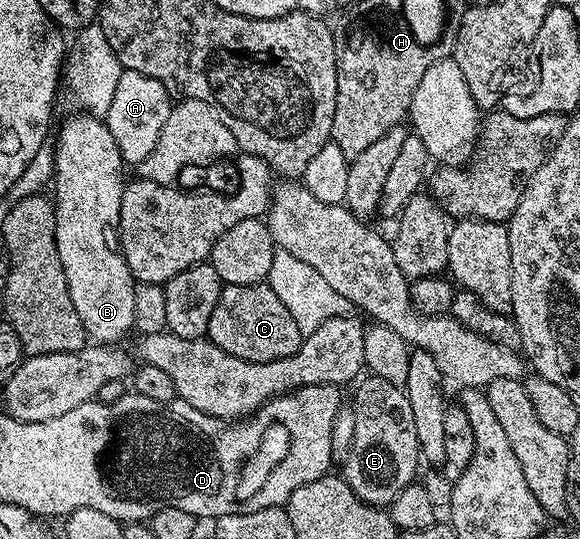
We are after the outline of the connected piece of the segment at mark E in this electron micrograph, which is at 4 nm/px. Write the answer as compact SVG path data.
M365 379L355 391L353 406L357 425L353 428L353 445L349 457L345 457L341 465L341 474L361 501L370 507L387 509L401 489L416 482L415 470L421 464L417 428L413 426L413 409L409 409L407 394L402 387L384 379Z

